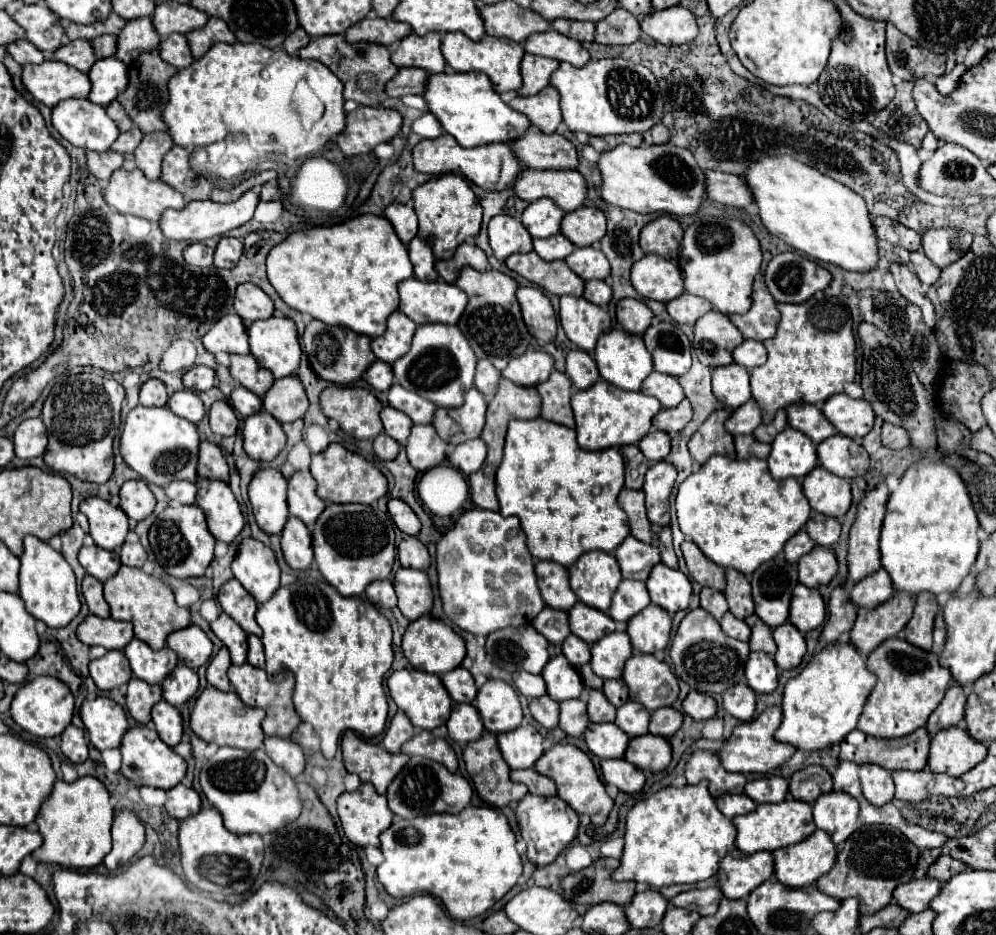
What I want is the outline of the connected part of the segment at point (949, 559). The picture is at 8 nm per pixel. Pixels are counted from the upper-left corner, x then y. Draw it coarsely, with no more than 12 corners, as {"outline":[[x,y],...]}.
{"outline":[[912,464],[888,498],[894,592],[954,594],[976,560],[966,486]]}

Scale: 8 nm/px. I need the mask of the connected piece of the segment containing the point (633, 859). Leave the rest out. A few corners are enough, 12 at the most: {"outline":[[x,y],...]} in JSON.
{"outline":[[706,782],[636,802],[614,882],[718,872],[736,828]]}

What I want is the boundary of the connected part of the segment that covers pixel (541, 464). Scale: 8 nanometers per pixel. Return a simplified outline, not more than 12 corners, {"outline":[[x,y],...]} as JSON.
{"outline":[[510,420],[502,516],[570,568],[628,536],[624,460]]}

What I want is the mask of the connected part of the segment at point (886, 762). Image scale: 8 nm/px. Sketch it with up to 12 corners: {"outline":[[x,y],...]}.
{"outline":[[926,728],[898,740],[850,732],[838,762],[924,770]]}

